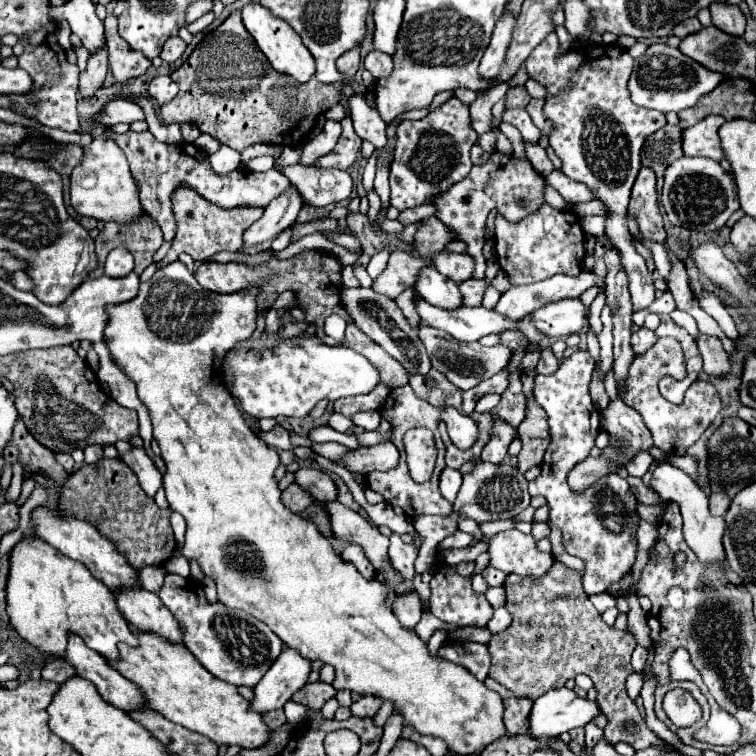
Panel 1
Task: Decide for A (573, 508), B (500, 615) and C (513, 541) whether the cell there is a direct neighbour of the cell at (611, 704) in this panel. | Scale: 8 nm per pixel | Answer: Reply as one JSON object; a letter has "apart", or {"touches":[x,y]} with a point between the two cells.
{"A":{"touches":[582,586]},"B":{"touches":[511,622]},"C":{"touches":[529,576]}}

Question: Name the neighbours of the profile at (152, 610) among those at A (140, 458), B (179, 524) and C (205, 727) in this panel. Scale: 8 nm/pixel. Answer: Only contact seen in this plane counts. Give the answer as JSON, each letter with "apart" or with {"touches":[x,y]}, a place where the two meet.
{"A":"apart","B":"apart","C":{"touches":[160,636]}}

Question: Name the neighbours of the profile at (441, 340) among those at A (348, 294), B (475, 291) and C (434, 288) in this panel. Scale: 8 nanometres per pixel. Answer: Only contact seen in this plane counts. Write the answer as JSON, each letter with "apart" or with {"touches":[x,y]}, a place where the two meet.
{"A":{"touches":[425,347]},"B":"apart","C":"apart"}

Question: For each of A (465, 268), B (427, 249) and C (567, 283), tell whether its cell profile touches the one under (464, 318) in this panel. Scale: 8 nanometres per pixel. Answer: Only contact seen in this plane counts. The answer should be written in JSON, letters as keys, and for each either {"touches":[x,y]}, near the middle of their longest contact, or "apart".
{"A":"apart","B":"apart","C":{"touches":[505,315]}}

